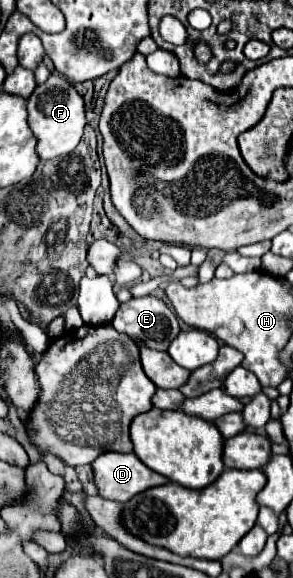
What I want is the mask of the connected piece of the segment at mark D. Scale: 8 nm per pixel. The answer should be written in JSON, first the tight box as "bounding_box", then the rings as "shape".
{"bounding_box":[94,453,168,501],"shape":[[[102,453],[94,463],[94,481],[98,495],[110,501],[130,501],[132,495],[144,489],[168,483],[168,477],[148,469],[134,453]]]}

